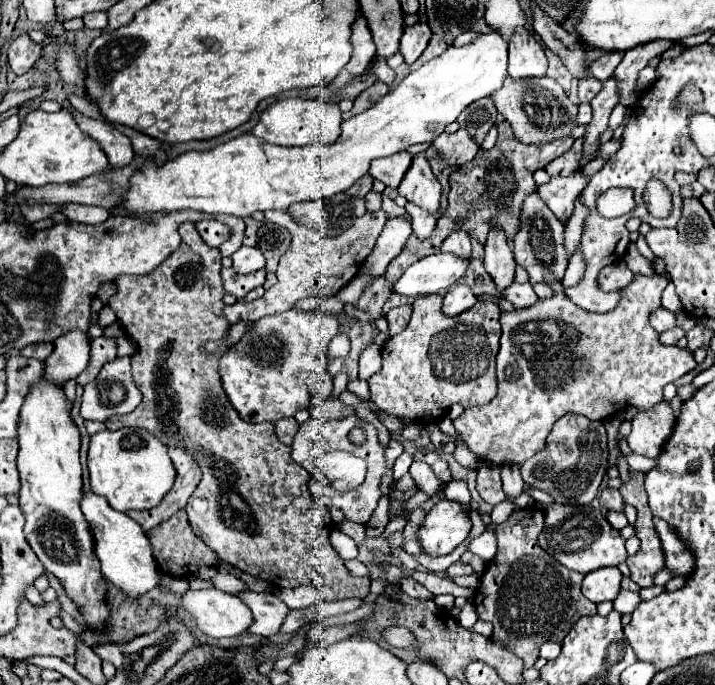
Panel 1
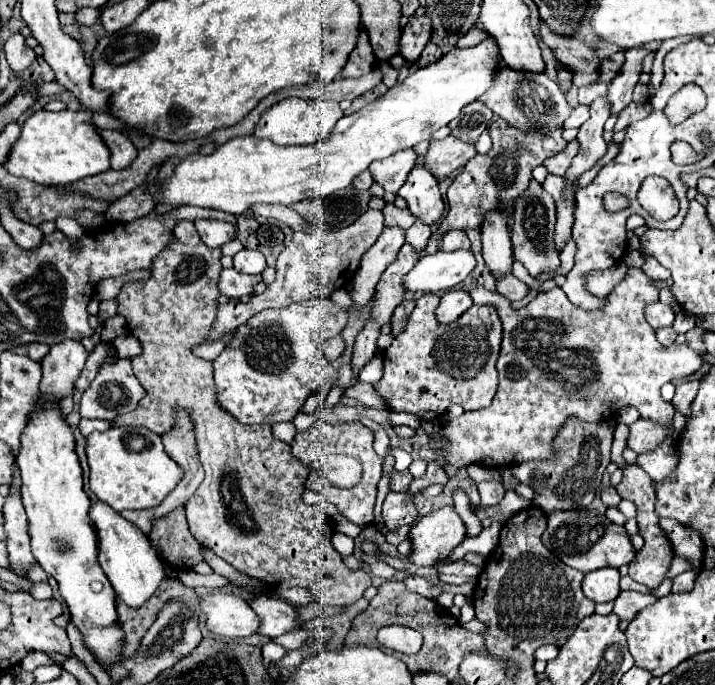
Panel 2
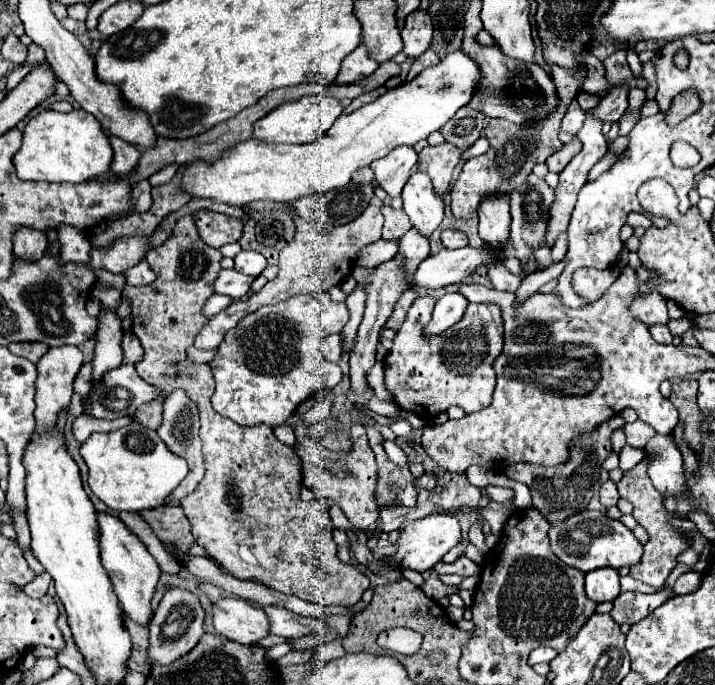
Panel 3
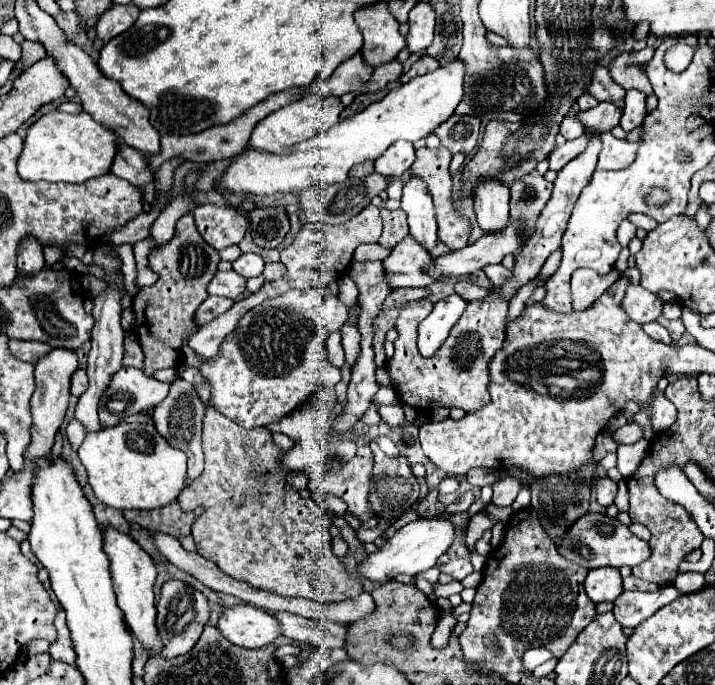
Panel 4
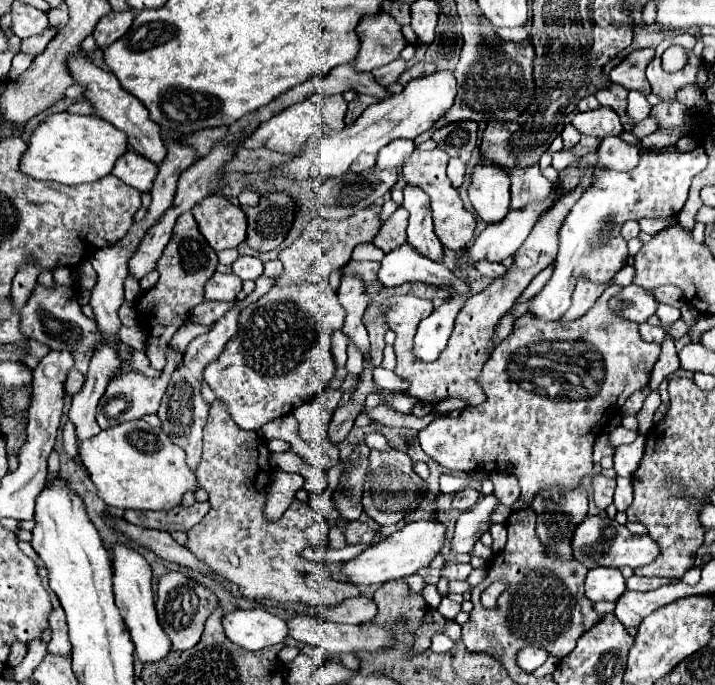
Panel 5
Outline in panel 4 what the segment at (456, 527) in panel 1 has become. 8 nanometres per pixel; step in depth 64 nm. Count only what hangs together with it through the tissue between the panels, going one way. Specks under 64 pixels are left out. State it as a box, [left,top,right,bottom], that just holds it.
[358,518,456,582]

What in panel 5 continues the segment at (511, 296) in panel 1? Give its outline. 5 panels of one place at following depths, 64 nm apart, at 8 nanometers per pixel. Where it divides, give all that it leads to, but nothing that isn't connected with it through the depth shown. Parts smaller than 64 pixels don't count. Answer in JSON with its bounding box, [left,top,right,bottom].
[476,262,506,280]

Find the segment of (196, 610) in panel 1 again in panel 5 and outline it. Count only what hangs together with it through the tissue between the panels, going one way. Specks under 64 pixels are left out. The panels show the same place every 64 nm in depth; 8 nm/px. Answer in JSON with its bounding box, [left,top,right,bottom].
[222,608,288,652]

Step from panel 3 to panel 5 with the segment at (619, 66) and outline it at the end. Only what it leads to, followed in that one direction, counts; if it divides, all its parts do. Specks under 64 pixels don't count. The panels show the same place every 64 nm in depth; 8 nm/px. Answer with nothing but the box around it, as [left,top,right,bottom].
[610,48,655,94]

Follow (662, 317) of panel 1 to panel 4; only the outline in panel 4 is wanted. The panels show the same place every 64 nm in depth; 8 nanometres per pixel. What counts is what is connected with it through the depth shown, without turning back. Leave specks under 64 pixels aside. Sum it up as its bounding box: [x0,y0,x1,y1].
[622,286,664,324]

